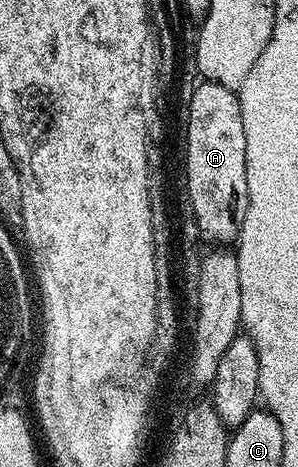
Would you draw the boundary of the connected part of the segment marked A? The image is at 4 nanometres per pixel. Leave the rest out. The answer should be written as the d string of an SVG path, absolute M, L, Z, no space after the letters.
M201 81L195 87L192 124L190 124L190 180L193 216L199 237L213 244L228 244L239 235L246 218L246 130L242 126L239 95L212 81Z

